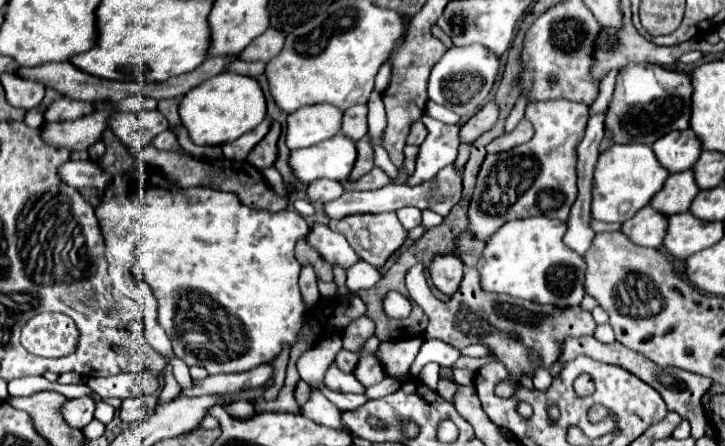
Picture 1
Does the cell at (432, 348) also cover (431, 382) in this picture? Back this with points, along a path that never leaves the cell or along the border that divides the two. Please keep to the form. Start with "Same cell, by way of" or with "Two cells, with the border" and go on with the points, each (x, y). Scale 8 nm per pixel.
Two cells, with the border (417, 379), (419, 373), (427, 363), (438, 363), (441, 366), (441, 368)

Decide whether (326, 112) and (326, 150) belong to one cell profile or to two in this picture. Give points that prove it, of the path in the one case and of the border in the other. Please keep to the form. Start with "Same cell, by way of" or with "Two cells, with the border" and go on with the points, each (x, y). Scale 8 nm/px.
Two cells, with the border (291, 150), (312, 147), (341, 132)

